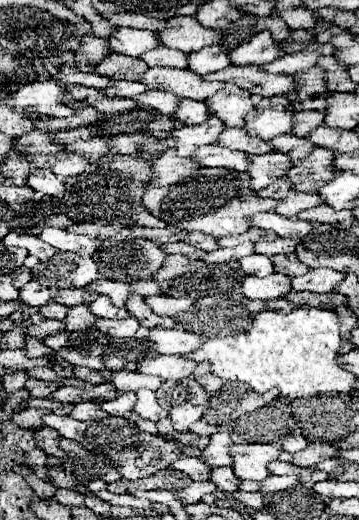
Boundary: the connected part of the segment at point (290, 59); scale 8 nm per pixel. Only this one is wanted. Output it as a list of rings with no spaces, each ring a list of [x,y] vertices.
[[[311,42],[305,50],[295,52],[295,54],[283,54],[279,60],[273,64],[263,66],[267,72],[277,72],[277,74],[293,74],[293,72],[305,72],[317,64],[317,58],[323,54],[333,54],[333,46]]]

